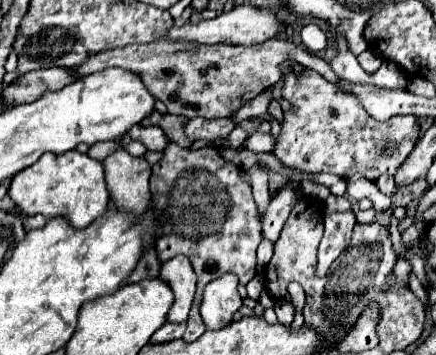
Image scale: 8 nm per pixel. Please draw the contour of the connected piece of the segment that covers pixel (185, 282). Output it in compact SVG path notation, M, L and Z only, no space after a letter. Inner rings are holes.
M178 255L160 265L160 279L170 285L174 293L174 305L168 313L168 321L182 323L188 319L188 311L192 307L192 297L196 291L196 273L188 261L188 257Z

